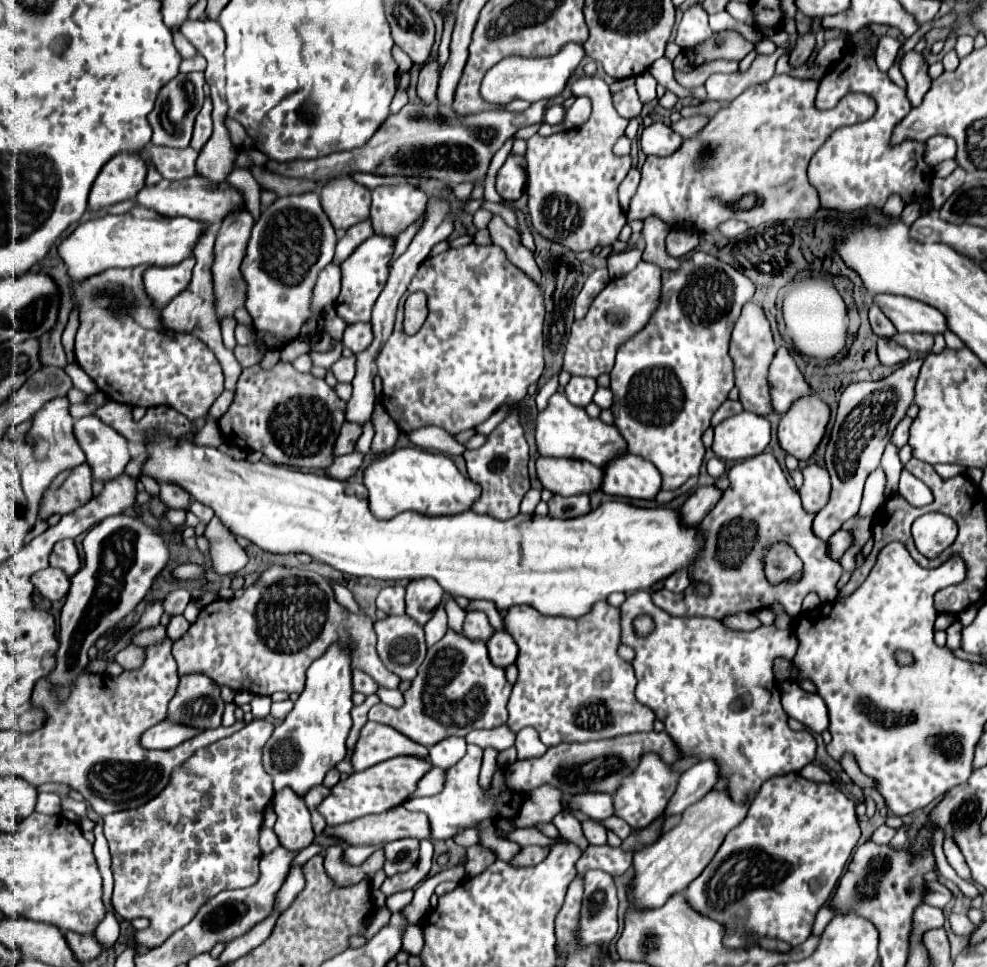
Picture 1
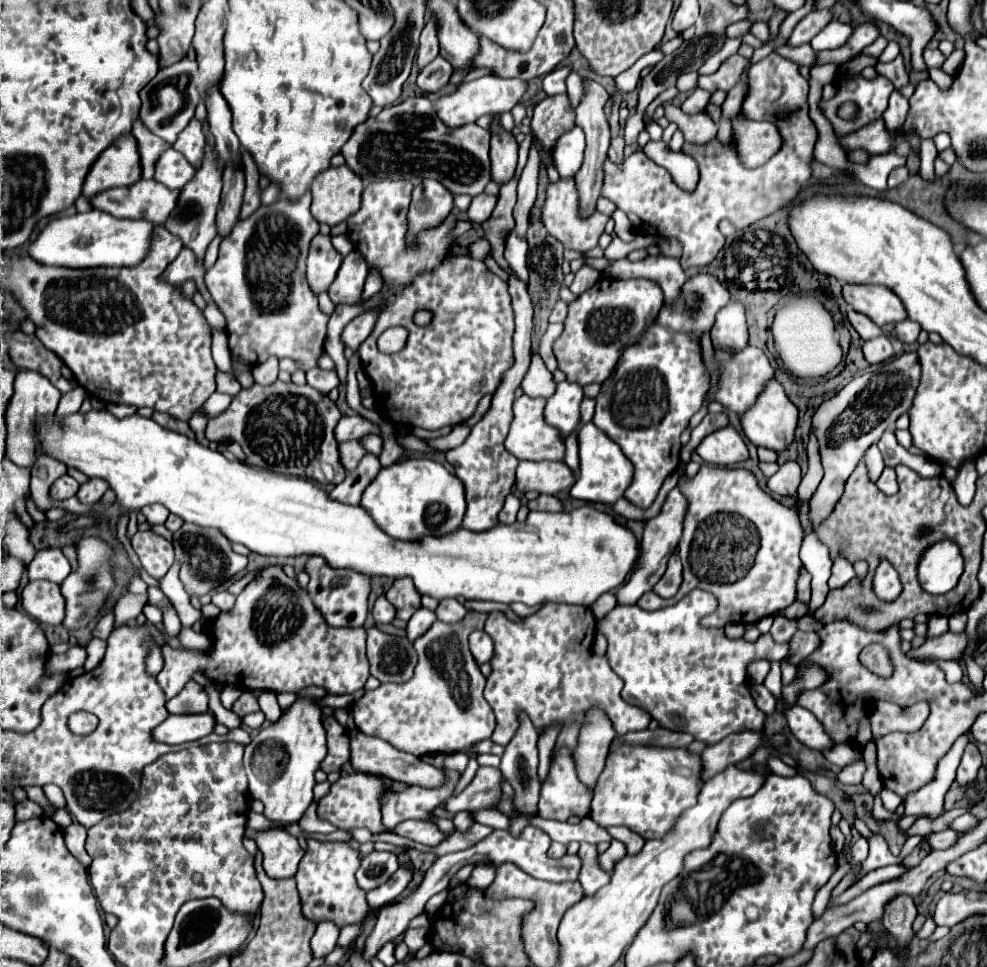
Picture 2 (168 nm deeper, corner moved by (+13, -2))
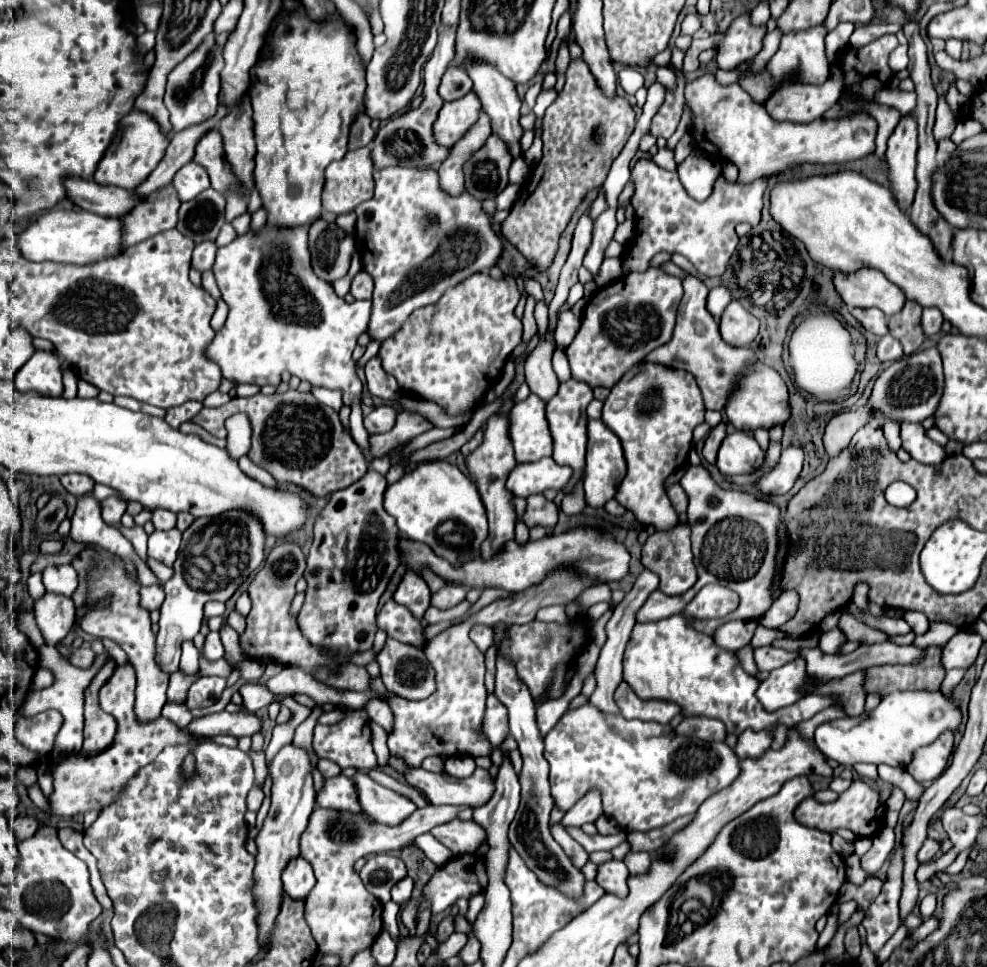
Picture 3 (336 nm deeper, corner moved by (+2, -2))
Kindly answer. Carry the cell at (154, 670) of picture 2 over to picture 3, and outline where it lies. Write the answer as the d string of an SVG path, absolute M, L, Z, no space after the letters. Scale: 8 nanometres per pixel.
M100 562L98 568L94 568L90 576L90 592L88 592L88 604L96 602L98 598L112 594L112 602L108 608L102 610L90 610L82 618L82 630L88 632L94 638L112 638L120 644L120 648L128 654L132 664L136 666L138 686L136 686L136 714L148 722L148 718L156 718L160 714L164 702L166 702L166 690L170 674L164 672L156 664L156 634L150 628L150 612L140 608L138 604L138 590L140 586L126 578L126 572L122 568L122 562Z

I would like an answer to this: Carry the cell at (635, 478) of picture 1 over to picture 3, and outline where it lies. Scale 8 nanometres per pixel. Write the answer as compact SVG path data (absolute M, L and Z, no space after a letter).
M590 420L588 422L588 452L586 452L586 478L584 478L584 492L586 492L586 504L594 508L602 508L608 500L612 500L618 492L620 482L626 476L626 458L622 452L622 444L604 426L602 420Z

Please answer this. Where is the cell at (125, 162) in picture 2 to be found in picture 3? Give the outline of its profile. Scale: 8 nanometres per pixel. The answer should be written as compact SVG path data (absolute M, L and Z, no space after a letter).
M134 110L128 118L124 118L120 122L118 136L114 138L112 146L100 160L94 180L102 182L102 184L112 184L112 186L120 186L126 190L134 190L158 166L158 162L162 160L162 156L166 152L166 146L168 146L168 138L164 138L164 134L160 134L160 128L156 126L156 122L152 122L152 118L148 118L146 114L140 114L138 110Z

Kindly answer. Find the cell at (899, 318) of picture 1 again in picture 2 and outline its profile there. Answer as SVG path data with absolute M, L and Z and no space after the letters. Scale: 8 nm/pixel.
M843 284L843 298L853 310L869 316L877 326L901 322L907 318L907 312L897 294L885 286Z

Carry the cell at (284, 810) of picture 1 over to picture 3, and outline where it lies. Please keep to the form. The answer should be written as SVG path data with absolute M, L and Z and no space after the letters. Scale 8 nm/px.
M302 856L292 858L282 872L282 882L284 882L284 890L288 892L288 896L306 898L308 890L312 890L314 886L314 872L312 872L310 862Z

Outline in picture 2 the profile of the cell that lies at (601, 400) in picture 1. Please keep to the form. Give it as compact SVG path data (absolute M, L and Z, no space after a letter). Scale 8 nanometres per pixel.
M583 398L583 402L581 402L581 422L583 424L591 422L593 410L595 410L595 400L593 398Z

